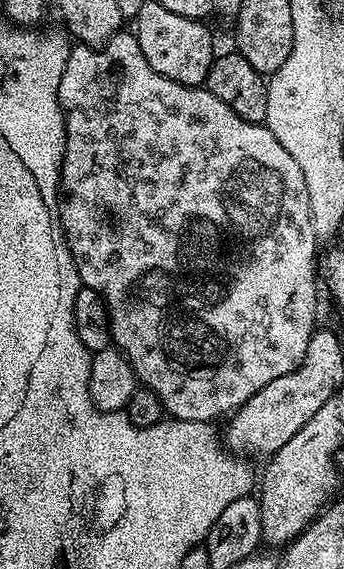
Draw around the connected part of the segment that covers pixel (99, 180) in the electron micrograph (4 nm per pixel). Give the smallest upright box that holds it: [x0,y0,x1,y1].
[58,29,320,421]

